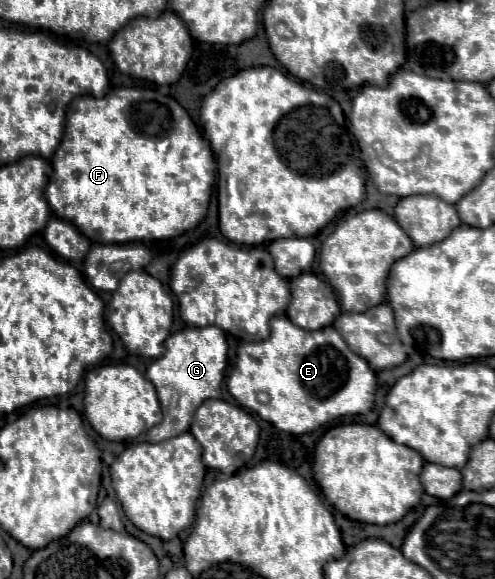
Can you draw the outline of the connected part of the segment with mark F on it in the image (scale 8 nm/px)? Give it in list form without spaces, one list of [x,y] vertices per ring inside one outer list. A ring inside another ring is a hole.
[[[113,88],[107,96],[95,98],[95,96],[81,96],[73,98],[67,110],[65,120],[65,134],[59,144],[59,148],[53,154],[53,170],[55,180],[47,186],[47,202],[57,218],[65,218],[67,222],[73,222],[81,234],[85,234],[95,244],[123,244],[123,242],[153,242],[153,240],[167,240],[181,236],[187,230],[193,230],[201,218],[207,214],[209,201],[216,183],[217,164],[209,142],[201,136],[201,132],[195,132],[195,124],[187,110],[171,96],[159,94],[151,88]]]

